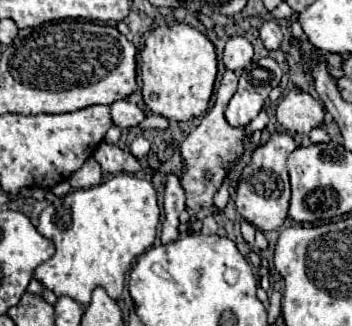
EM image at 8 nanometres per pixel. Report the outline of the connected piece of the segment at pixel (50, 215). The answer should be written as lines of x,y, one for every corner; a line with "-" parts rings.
117,174
111,180
101,182
93,188
73,190
67,196
55,198
39,216
39,234
43,234
47,240
53,242
55,254
45,264
41,264
35,270
35,278
49,290
55,292
55,296
69,296
77,300
79,304
87,306
91,302
91,292
101,286
105,292
119,300
123,292
125,272
133,266
135,258
141,256
147,248
153,246
155,234
157,234
157,222
159,222
159,206
157,206
157,192
155,188
141,178
135,178
131,174

